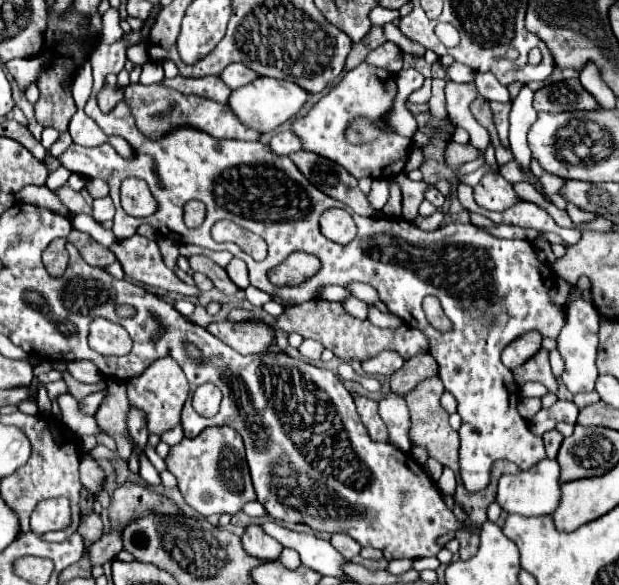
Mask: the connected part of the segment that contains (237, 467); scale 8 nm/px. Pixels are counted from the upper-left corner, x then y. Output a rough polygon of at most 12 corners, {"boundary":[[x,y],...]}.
{"boundary":[[209,427],[165,463],[205,517],[255,501],[243,439]]}

